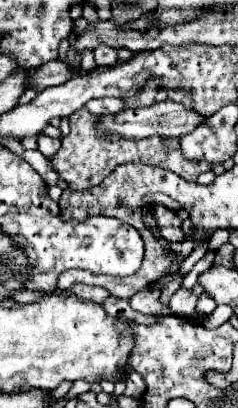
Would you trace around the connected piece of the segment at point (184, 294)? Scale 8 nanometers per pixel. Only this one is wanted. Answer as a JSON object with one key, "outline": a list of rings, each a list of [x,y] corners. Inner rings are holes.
{"outline":[[[180,288],[178,292],[172,294],[172,298],[170,298],[170,308],[172,308],[178,316],[192,316],[194,310],[196,310],[196,302],[198,302],[198,296],[196,296],[192,290]]]}

